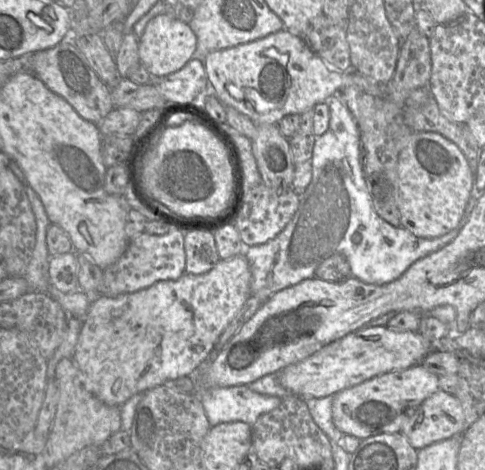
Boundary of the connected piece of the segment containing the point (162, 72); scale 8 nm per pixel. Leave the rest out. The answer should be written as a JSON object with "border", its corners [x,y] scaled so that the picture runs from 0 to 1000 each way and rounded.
{"border":[[[334,28],[313,38],[297,62],[285,89],[287,128],[313,164],[336,164],[371,149],[398,126],[404,100],[406,81],[390,51]]]}

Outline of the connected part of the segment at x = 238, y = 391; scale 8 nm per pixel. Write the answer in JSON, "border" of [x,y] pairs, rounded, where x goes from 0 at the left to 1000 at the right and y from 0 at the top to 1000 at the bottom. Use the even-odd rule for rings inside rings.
{"border":[[[511,819],[474,823],[431,823],[408,828],[408,843],[416,855],[433,906],[462,898],[499,896],[520,906],[532,887],[567,870],[579,857],[573,843],[542,840],[518,830]]]}

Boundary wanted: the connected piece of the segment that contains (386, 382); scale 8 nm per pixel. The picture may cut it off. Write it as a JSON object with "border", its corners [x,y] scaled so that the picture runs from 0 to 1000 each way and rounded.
{"border":[[[860,774],[833,787],[784,796],[709,828],[687,843],[687,900],[709,926],[728,926],[742,936],[786,921],[821,921],[854,872],[905,830],[903,802]]]}

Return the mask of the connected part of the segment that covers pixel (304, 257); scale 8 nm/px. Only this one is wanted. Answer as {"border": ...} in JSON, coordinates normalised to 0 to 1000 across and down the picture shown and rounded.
{"border":[[[689,202],[676,215],[666,219],[674,219],[674,223],[678,226],[680,236],[678,270],[676,277],[666,287],[654,289],[649,296],[645,328],[641,336],[643,381],[637,394],[633,396],[631,404],[621,415],[616,415],[619,430],[612,449],[608,451],[606,460],[596,470],[596,474],[588,481],[588,485],[569,504],[565,504],[563,509],[555,511],[548,517],[518,523],[505,536],[505,547],[513,557],[518,574],[518,626],[526,628],[528,632],[534,632],[534,636],[540,640],[553,638],[565,623],[569,623],[575,617],[608,606],[627,594],[649,589],[649,577],[654,568],[660,564],[660,560],[666,557],[676,547],[685,545],[687,540],[707,543],[720,560],[724,587],[740,594],[742,598],[771,606],[792,606],[804,602],[821,594],[860,553],[911,530],[922,519],[932,515],[942,504],[942,500],[951,489],[951,485],[938,485],[920,500],[891,509],[864,506],[858,504],[852,496],[833,487],[831,483],[814,483],[796,472],[792,466],[788,466],[771,447],[763,413],[757,404],[746,357],[746,311],[742,296],[742,279],[724,238],[703,211],[701,202]]]}

